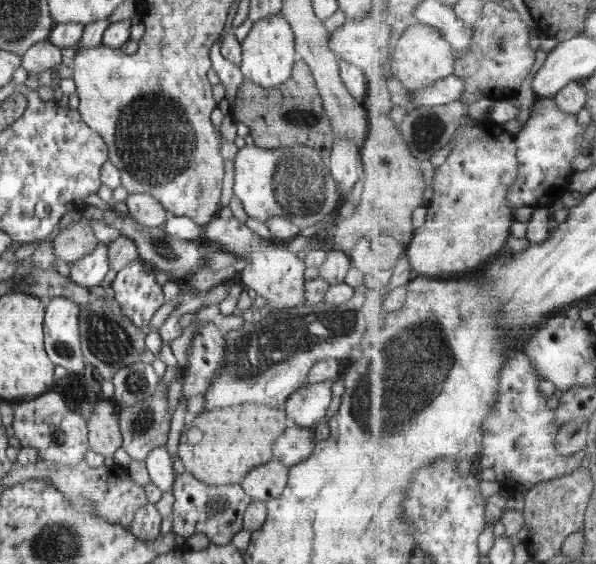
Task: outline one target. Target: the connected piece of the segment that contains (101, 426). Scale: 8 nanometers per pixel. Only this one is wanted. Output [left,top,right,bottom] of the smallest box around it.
[88,400,122,458]

